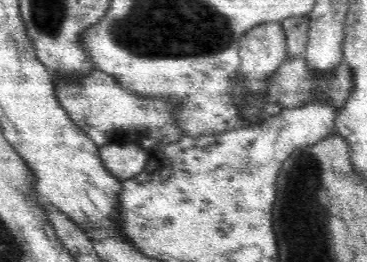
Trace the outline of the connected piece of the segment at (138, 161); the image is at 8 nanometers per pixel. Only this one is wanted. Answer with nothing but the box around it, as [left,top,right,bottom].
[100,143,149,181]

